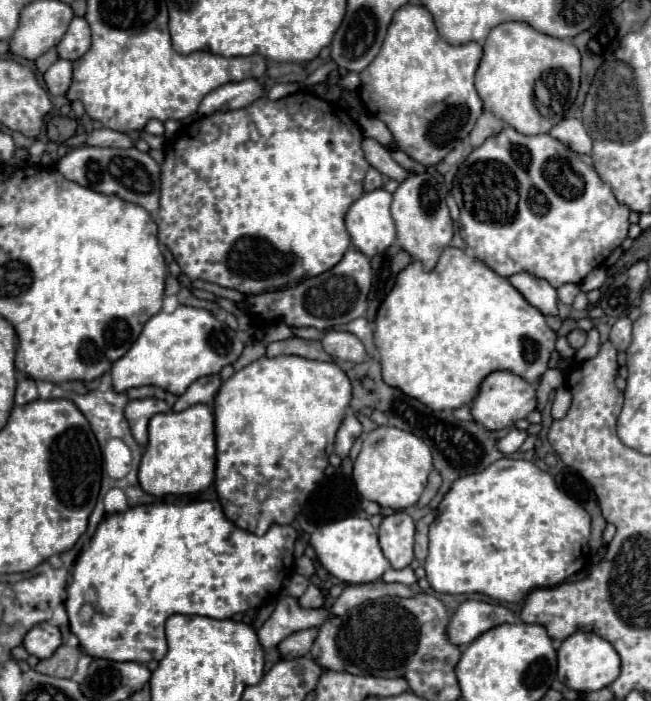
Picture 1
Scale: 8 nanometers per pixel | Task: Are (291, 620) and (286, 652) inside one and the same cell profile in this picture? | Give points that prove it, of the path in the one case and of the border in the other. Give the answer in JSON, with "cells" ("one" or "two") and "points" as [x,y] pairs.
{"cells":"two","points":[[278,647],[278,645],[285,638],[287,638],[287,636],[290,636],[295,632],[300,632],[306,630],[307,628],[319,627]]}

